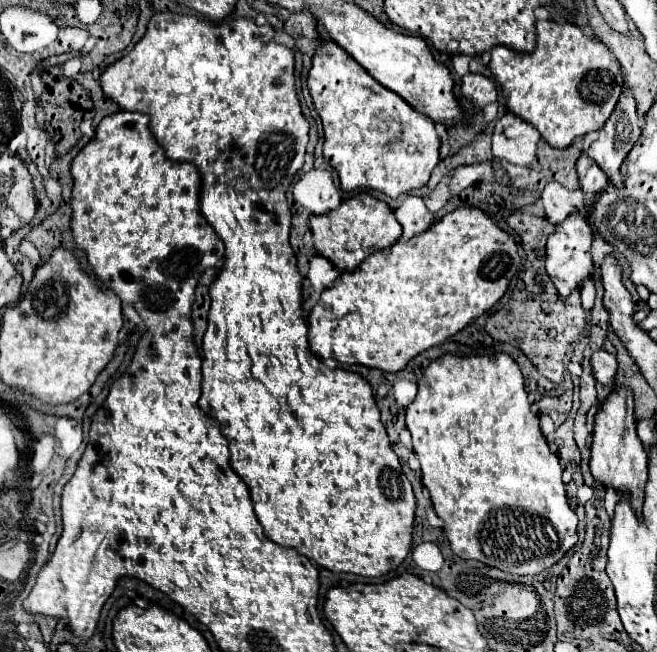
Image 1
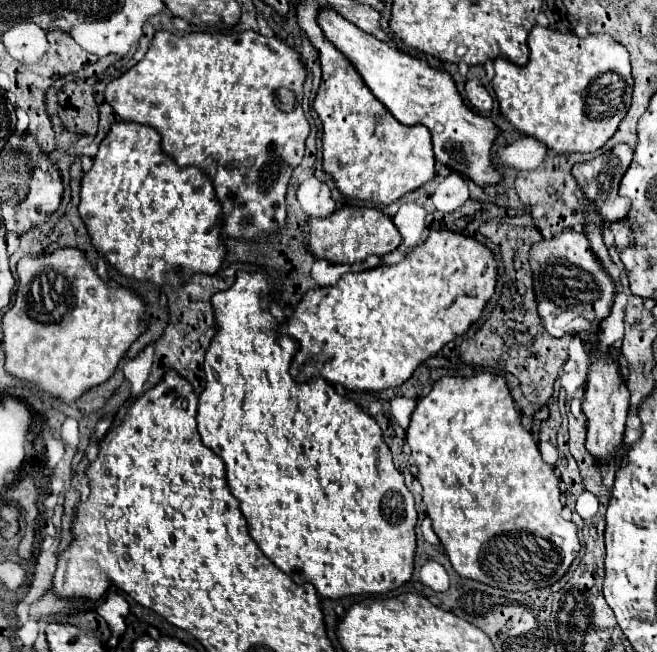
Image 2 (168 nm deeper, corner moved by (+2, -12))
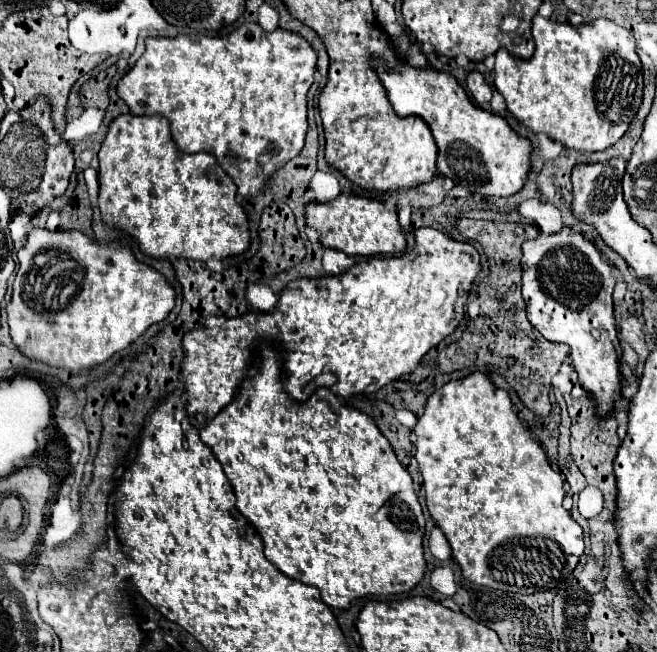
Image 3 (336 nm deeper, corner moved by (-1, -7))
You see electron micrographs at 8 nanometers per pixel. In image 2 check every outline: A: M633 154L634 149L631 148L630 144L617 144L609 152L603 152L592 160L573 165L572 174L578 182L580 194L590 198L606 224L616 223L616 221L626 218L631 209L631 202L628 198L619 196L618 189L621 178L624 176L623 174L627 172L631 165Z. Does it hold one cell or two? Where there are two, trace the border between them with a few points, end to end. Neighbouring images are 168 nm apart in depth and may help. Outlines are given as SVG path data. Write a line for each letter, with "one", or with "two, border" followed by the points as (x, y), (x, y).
A: one

